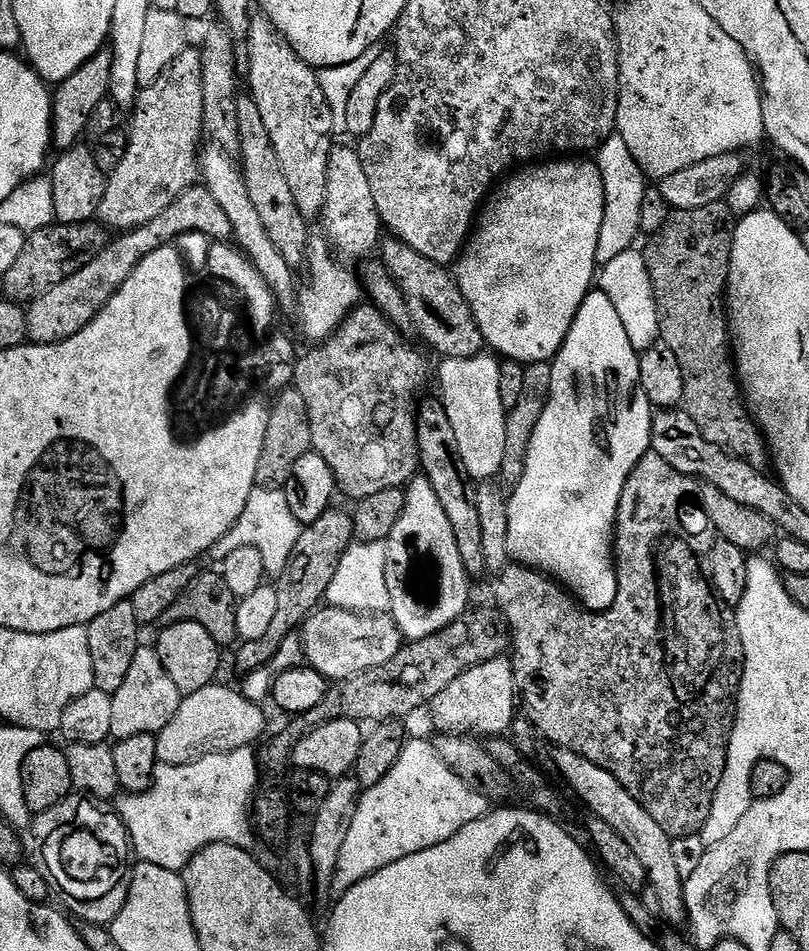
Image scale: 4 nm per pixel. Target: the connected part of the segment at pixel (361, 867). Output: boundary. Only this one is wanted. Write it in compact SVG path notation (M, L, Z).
M409 739L394 770L378 786L363 789L358 814L354 814L350 835L338 858L335 891L346 893L358 882L378 874L378 870L386 870L386 866L394 866L394 862L402 862L410 854L430 850L430 846L454 838L462 826L478 822L489 811L490 802L442 762L435 743Z

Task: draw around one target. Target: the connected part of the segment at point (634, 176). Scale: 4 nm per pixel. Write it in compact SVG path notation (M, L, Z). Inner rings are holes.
M614 134L608 141L601 144L595 153L594 162L602 174L602 186L606 190L606 210L602 214L602 231L598 234L597 265L603 266L618 258L618 254L633 251L636 239L641 239L642 233L642 198L650 187L644 175L642 166L634 162L634 154L626 147L626 141L620 135Z

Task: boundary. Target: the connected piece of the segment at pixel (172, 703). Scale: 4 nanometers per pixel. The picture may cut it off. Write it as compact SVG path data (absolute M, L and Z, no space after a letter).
M142 646L134 654L134 663L126 673L122 687L111 697L111 739L118 741L134 738L134 734L161 732L166 726L166 722L170 722L170 718L174 718L174 714L178 714L182 694L178 690L178 686L174 686L170 674L166 674L166 666L162 666L162 658L158 658L155 647Z

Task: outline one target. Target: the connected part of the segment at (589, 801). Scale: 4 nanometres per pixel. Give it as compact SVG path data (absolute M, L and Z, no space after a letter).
M556 748L553 753L552 764L556 767L557 774L568 783L569 790L589 808L587 811L591 815L602 818L614 830L618 830L618 835L631 846L634 855L641 860L642 866L646 866L648 886L653 887L655 893L658 894L661 916L673 926L683 925L688 915L684 901L686 876L683 871L680 873L680 864L676 861L676 848L672 845L675 844L673 837L668 836L666 830L662 830L662 826L658 826L658 822L654 822L654 817L647 812L646 806L642 806L642 802L638 802L638 798L634 798L634 794L630 794L630 790L626 790L626 786L622 786L622 782L618 782L618 778L614 778L614 774L610 774L610 770L602 770L602 766L594 766L594 762L590 762L584 756L574 754L568 748Z

